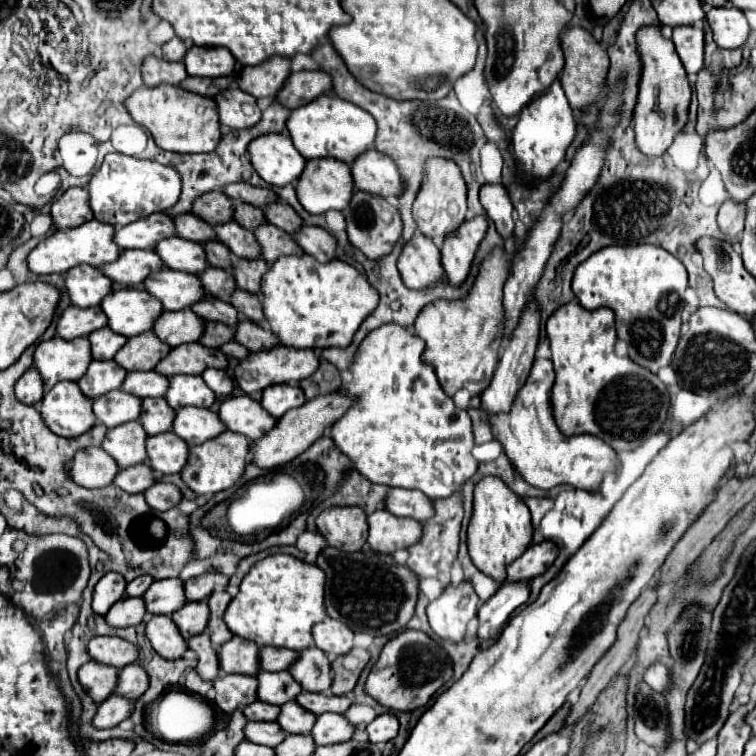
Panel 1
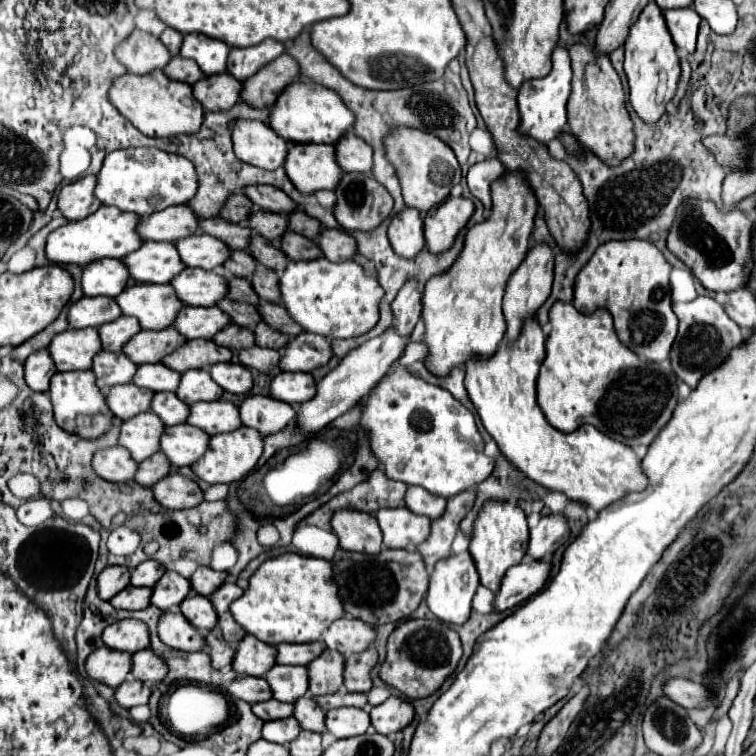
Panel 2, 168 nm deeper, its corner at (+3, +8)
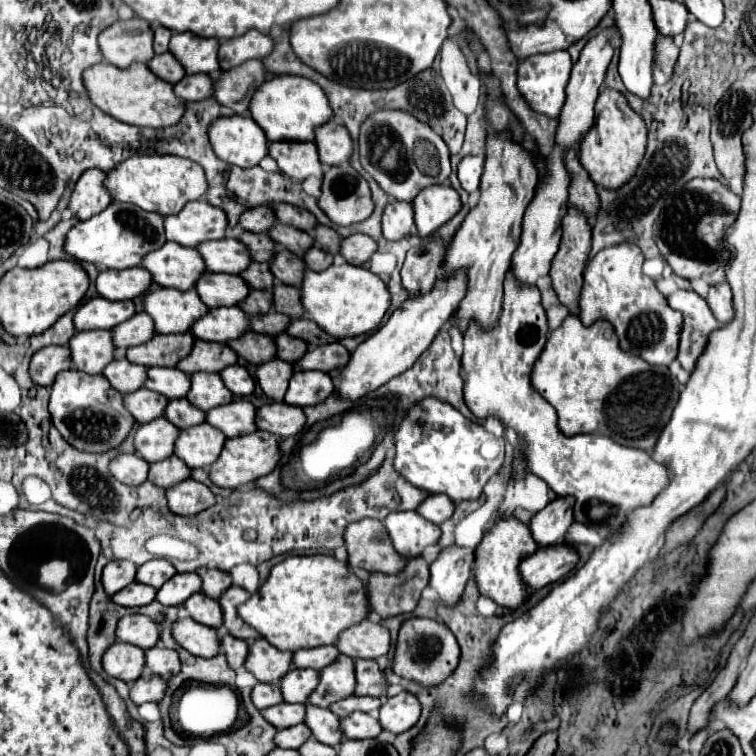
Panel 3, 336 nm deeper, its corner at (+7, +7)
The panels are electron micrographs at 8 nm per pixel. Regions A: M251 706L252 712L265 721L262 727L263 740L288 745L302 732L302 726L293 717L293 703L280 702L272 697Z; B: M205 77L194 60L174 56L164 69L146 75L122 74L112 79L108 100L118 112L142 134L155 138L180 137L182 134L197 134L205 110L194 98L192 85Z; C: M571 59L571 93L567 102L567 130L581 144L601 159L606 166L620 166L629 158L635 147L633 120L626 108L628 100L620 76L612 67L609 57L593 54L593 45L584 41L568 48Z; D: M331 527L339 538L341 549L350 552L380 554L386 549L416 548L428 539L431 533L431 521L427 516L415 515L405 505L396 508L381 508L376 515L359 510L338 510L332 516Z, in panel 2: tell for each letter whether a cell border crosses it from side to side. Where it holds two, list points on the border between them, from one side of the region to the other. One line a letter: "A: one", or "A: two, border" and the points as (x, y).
A: two, border (292, 717), (271, 719), (265, 722)
B: two, border (162, 69), (168, 77), (185, 81), (191, 85)
C: one
D: two, border (375, 515), (374, 517), (380, 528), (382, 545), (384, 547)

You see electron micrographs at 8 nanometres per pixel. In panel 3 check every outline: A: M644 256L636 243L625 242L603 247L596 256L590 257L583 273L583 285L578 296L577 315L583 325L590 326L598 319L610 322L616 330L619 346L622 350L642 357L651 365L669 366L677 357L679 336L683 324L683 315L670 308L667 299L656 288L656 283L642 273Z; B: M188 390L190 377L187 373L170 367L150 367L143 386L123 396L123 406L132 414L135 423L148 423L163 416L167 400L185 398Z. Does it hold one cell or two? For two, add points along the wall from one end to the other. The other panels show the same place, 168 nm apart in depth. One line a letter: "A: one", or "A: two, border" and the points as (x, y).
A: one
B: two, border (142, 386), (162, 394), (167, 399)

